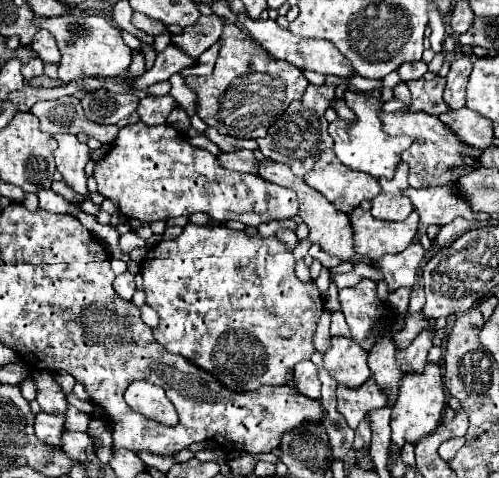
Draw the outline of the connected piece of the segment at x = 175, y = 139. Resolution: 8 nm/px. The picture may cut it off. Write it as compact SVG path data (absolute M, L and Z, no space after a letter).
M142 121L118 131L106 159L96 161L94 179L98 193L118 203L126 219L166 221L180 215L206 213L212 219L240 221L256 227L274 219L298 215L294 191L264 181L258 175L226 171L212 153L198 149L172 125L146 125Z

